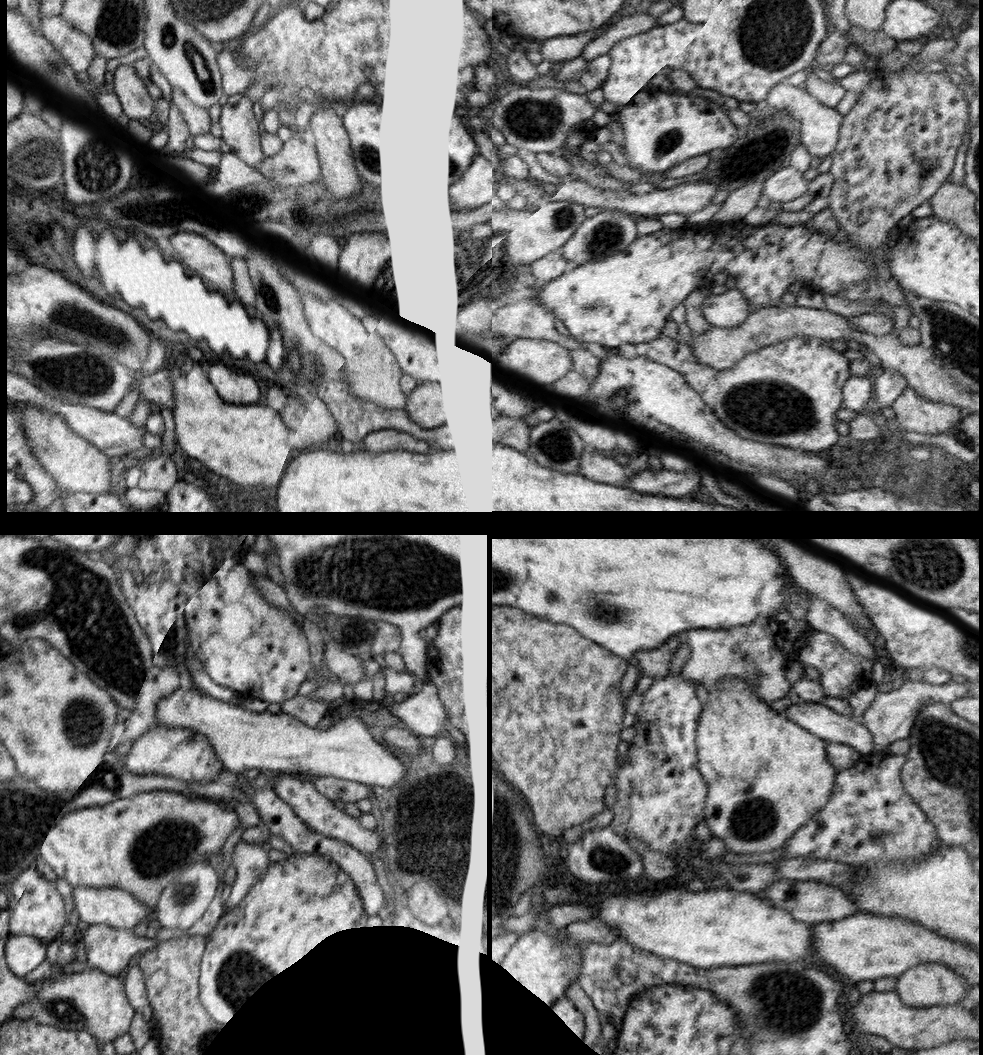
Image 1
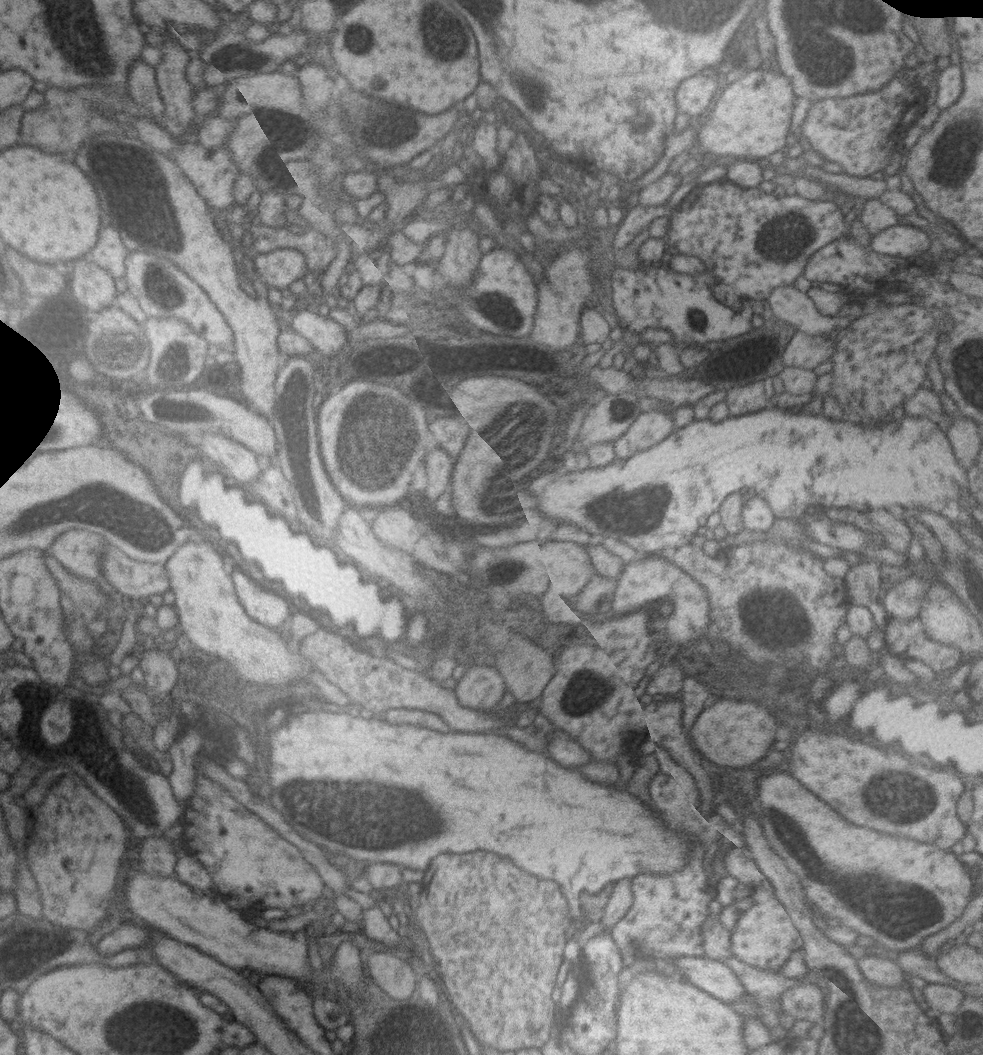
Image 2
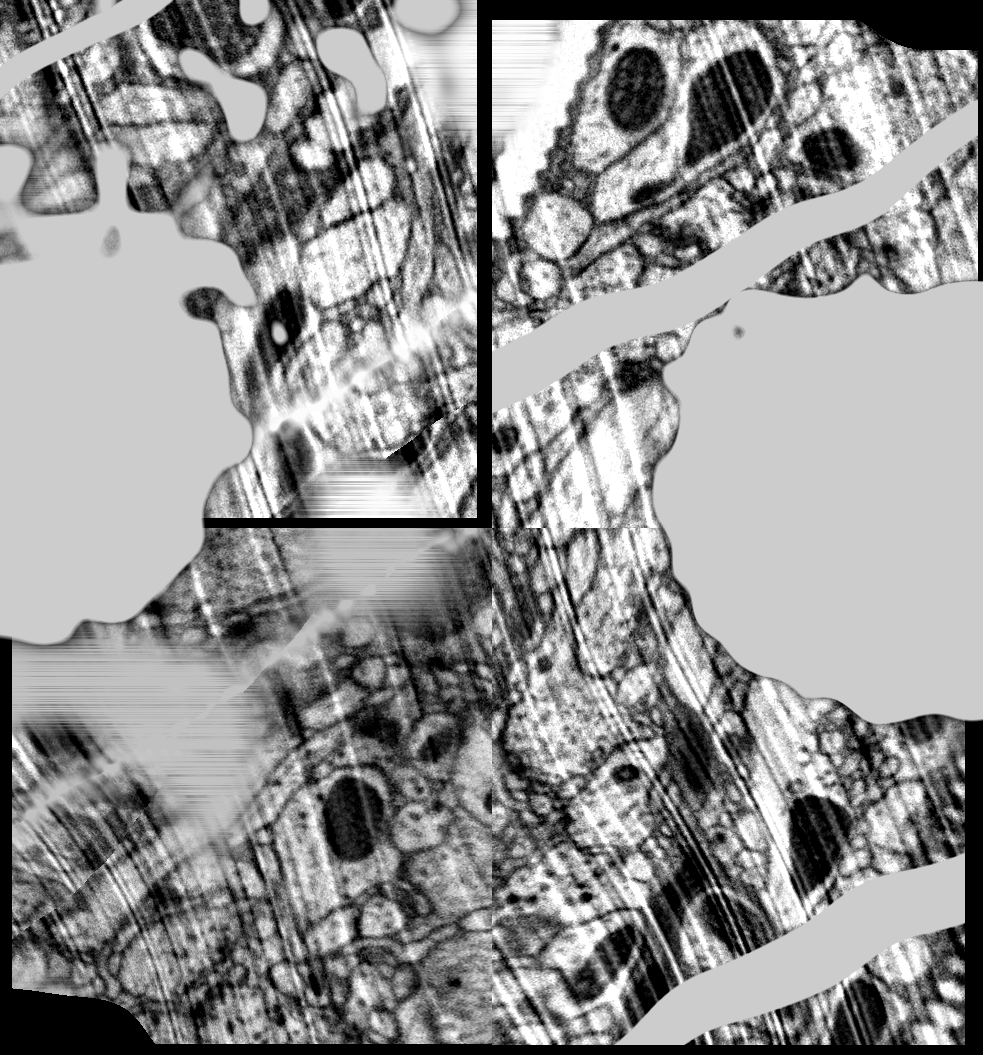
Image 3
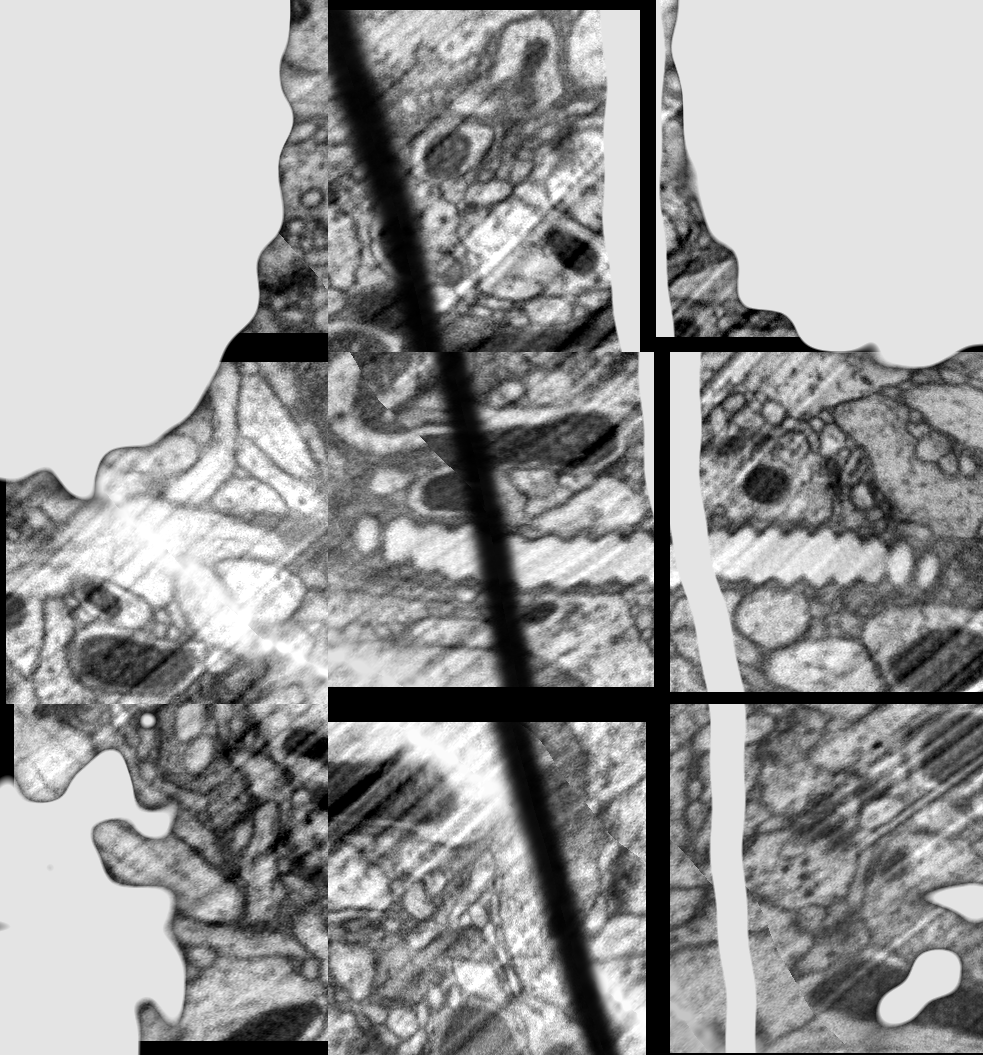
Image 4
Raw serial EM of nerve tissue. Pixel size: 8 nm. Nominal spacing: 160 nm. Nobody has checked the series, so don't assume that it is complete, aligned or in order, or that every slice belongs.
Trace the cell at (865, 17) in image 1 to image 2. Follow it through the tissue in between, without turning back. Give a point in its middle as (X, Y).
(877, 218)

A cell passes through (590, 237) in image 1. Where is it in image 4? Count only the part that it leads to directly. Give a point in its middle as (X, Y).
(550, 386)

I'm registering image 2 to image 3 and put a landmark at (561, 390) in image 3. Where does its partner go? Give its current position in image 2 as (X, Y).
(617, 755)

